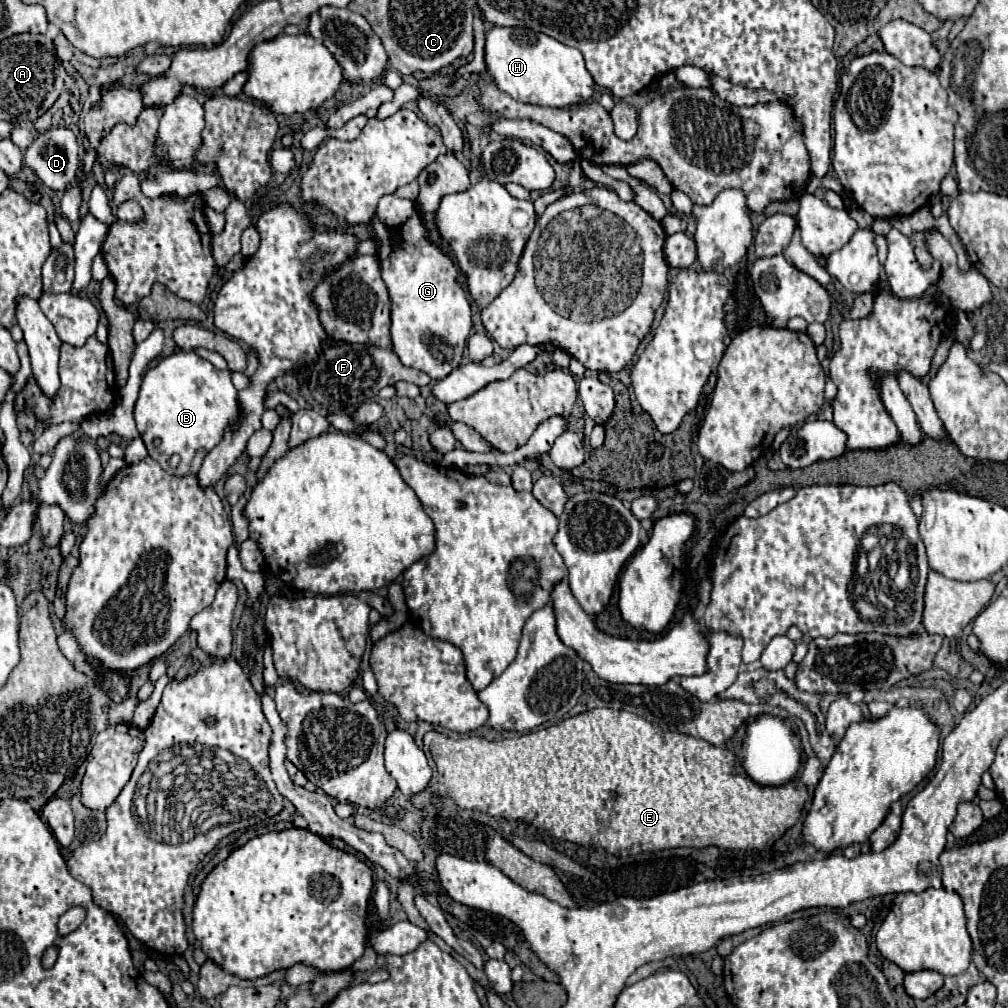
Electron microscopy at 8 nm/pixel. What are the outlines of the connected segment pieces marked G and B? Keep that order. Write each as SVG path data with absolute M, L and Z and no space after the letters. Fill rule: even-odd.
M394 194L382 196L376 208L376 214L372 218L372 230L374 230L374 238L378 240L382 280L386 282L392 298L392 348L404 366L422 370L432 380L442 380L454 368L460 366L464 346L472 328L470 304L462 286L456 280L458 266L440 248L428 242L428 238L424 236L424 224L420 220L418 206L414 206L412 200L402 200L402 198L396 198Z
M184 350L160 358L154 368L146 370L134 418L148 454L174 476L188 476L194 454L200 448L210 452L220 444L228 428L236 432L242 422L238 392L230 380L230 372L218 370L208 360ZM172 456L180 458L176 468L170 466Z

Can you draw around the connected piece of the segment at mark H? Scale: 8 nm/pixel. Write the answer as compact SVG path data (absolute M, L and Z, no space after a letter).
M494 26L486 34L486 64L498 88L520 102L566 108L586 102L594 94L594 78L586 70L582 54L576 48L528 28Z

